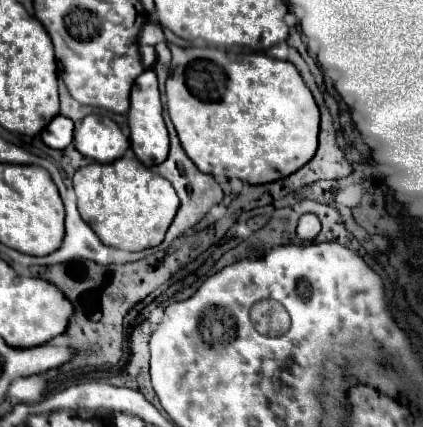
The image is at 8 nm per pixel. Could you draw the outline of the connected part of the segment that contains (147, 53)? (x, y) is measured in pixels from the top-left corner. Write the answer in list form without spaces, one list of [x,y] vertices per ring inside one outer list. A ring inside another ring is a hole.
[[[141,46],[140,47],[140,54],[142,64],[145,66],[145,69],[151,68],[153,64],[156,62],[157,53],[154,46]]]

